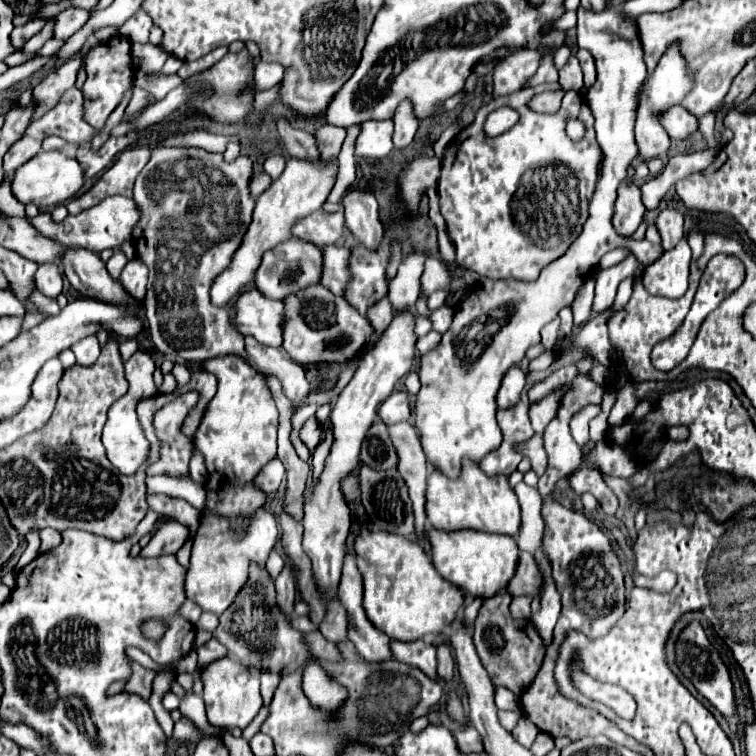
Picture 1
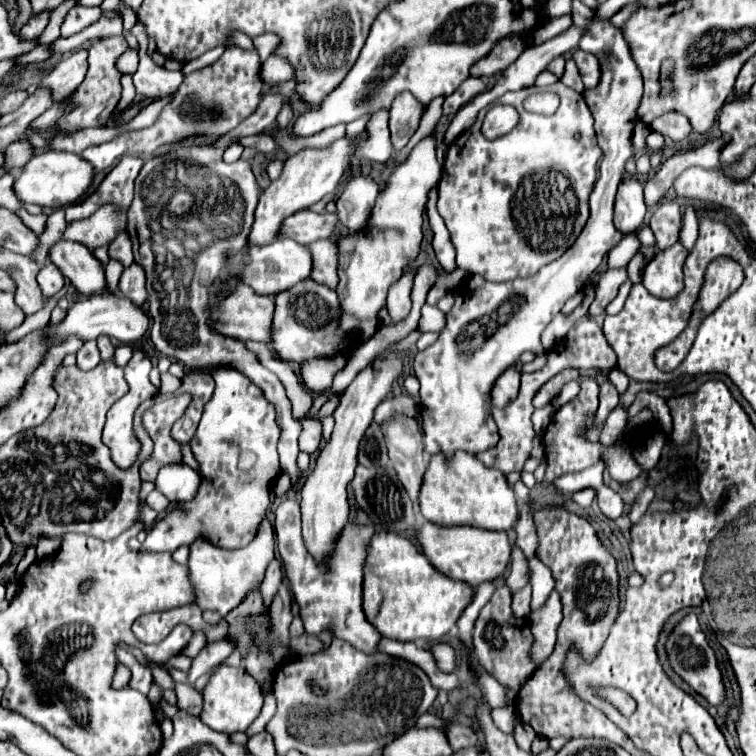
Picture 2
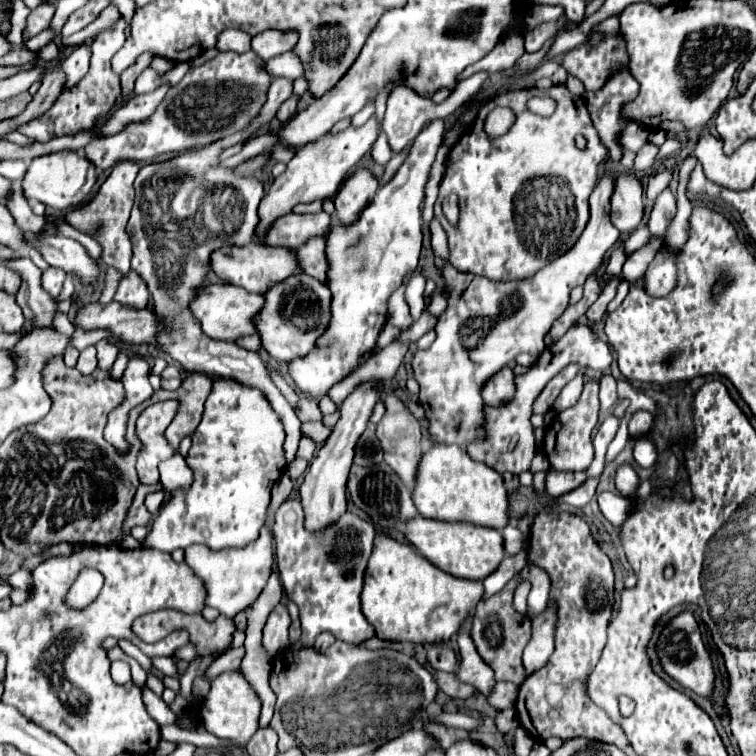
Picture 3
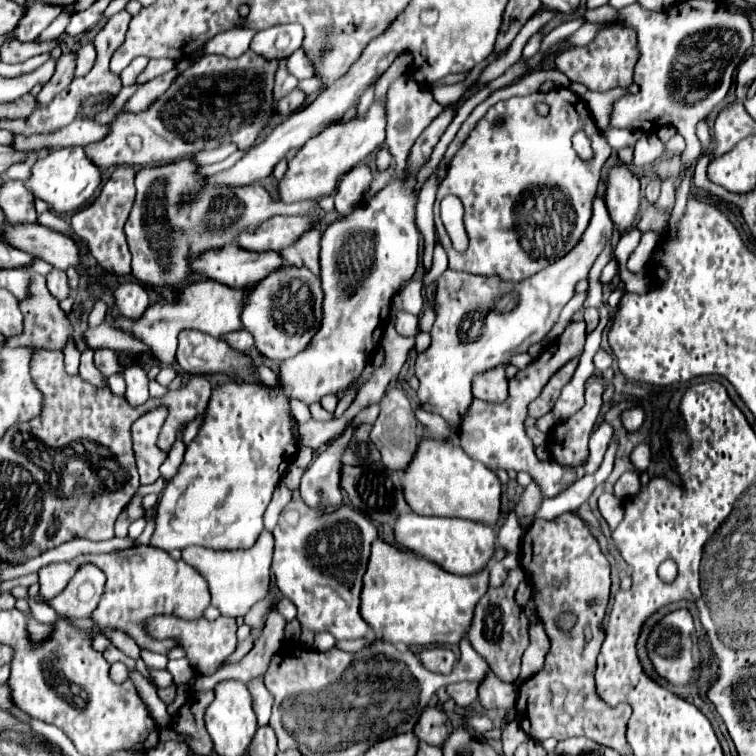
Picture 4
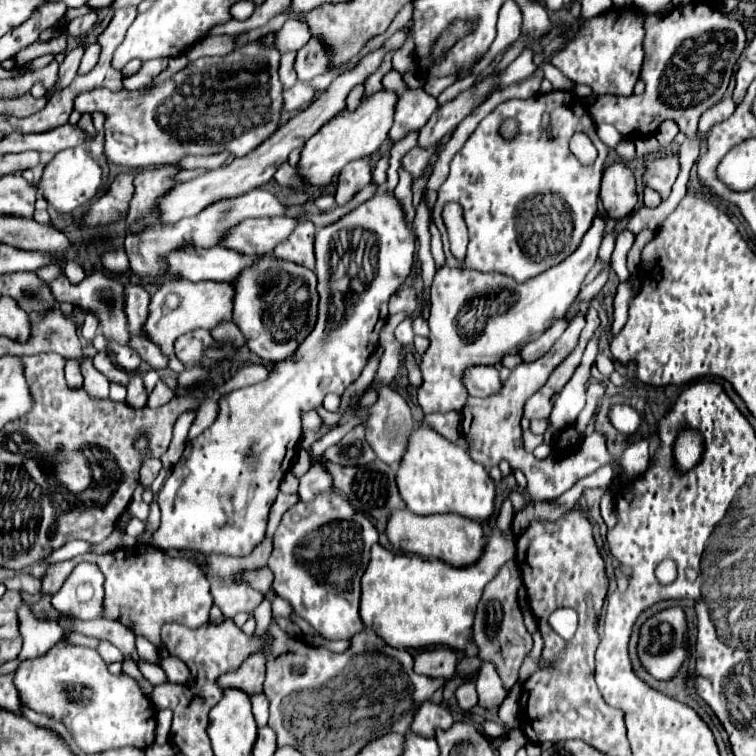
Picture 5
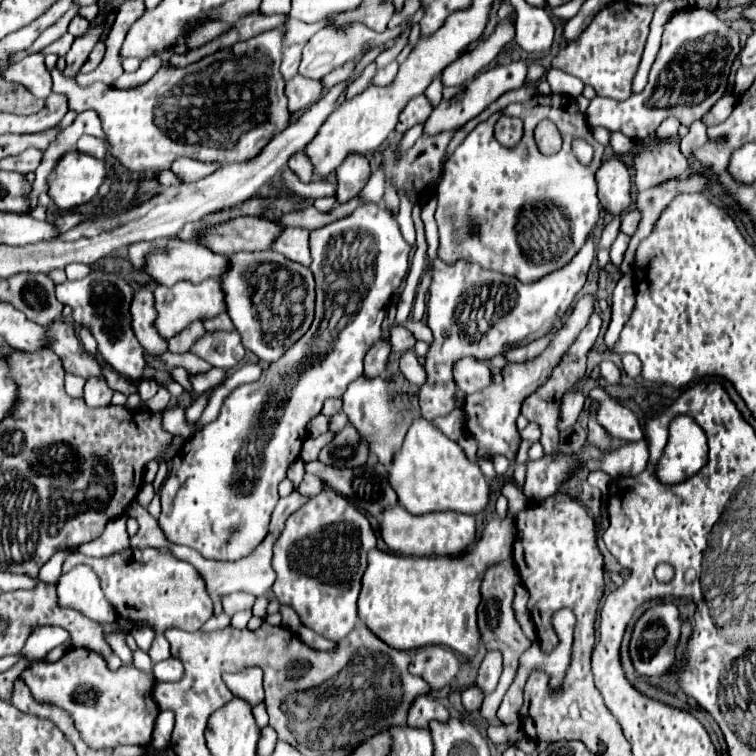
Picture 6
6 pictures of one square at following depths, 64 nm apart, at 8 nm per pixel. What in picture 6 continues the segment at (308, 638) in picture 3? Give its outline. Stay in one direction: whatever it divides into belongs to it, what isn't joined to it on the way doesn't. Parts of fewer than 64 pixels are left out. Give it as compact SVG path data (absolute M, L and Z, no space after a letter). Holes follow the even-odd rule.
M324 490L318 496L310 498L310 502L302 510L294 512L286 520L286 528L274 544L272 568L276 572L276 582L272 590L278 596L280 604L290 606L300 616L304 626L312 628L328 640L338 642L356 626L356 598L360 592L360 580L366 570L366 554L374 546L376 534L368 518L362 512L358 512L342 494L334 490Z

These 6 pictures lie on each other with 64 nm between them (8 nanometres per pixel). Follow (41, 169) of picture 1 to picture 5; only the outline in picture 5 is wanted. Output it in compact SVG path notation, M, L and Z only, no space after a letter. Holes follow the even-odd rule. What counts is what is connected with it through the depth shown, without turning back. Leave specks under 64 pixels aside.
M76 146L76 148L64 150L64 152L58 152L50 160L50 164L46 164L38 186L42 186L44 198L58 212L72 212L96 196L96 192L100 188L100 180L102 180L102 168L96 164L96 160L82 146Z

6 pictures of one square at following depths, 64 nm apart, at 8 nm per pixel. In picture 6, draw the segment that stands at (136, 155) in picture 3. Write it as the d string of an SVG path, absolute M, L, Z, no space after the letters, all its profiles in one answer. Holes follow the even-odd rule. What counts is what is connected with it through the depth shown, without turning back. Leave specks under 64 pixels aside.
M266 30L250 40L236 42L230 48L222 48L216 54L206 56L184 68L174 68L170 64L162 66L148 82L134 88L108 88L102 82L92 86L80 86L76 78L62 76L58 68L50 70L54 88L52 92L64 94L68 98L68 108L74 112L94 110L102 120L102 128L108 136L110 154L128 170L160 172L168 170L176 158L192 158L200 162L216 162L220 166L232 162L246 162L256 158L268 140L290 126L288 98L284 94L284 76L280 74L284 50L284 30Z

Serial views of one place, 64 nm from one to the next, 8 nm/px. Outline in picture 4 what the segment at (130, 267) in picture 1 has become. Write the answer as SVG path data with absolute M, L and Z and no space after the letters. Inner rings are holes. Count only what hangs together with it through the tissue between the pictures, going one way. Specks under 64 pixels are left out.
M124 282L114 290L118 312L130 320L138 320L150 304L148 292L138 282Z

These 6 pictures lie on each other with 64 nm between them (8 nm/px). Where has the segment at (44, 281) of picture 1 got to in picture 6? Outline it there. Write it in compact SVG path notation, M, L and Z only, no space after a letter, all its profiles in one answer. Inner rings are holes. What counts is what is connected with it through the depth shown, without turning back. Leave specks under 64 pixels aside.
M92 270L82 280L60 284L56 288L56 296L60 296L62 304L68 304L72 308L74 324L80 328L88 328L90 334L96 338L100 362L112 366L120 376L132 382L144 378L144 366L146 366L144 350L140 348L140 342L136 340L136 334L132 330L132 314L130 314L134 290L126 280L118 278L116 274Z

